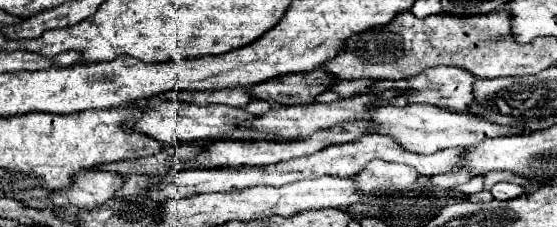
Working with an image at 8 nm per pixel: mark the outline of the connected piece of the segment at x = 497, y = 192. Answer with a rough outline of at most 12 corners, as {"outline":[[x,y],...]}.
{"outline":[[499,182],[493,186],[497,200],[509,200],[525,192],[519,184]]}

